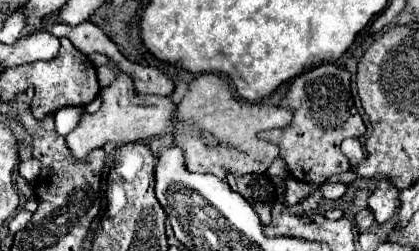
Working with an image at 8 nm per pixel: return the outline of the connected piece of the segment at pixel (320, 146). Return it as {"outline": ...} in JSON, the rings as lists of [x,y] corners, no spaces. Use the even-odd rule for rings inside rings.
{"outline":[[[325,62],[309,72],[303,72],[293,80],[287,96],[279,104],[293,112],[293,120],[281,130],[259,134],[259,138],[279,146],[279,156],[295,180],[321,184],[327,178],[349,170],[349,162],[341,154],[339,146],[345,138],[363,138],[367,130],[353,104],[349,80],[349,70],[333,62]]]}

